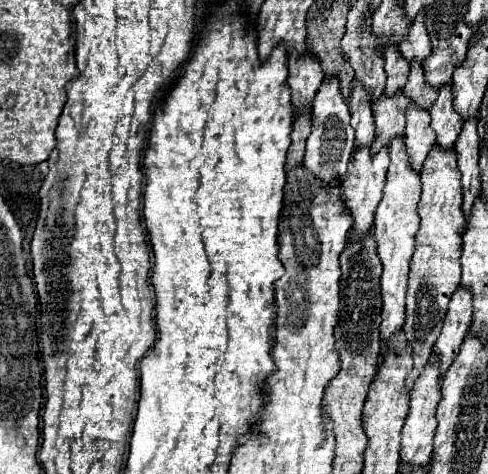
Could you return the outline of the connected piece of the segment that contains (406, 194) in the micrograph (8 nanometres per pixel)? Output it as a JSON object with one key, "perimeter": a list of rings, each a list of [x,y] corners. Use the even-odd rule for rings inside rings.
{"perimeter":[[[394,138],[390,142],[390,168],[386,176],[384,196],[378,204],[376,216],[374,216],[374,234],[378,240],[378,256],[382,260],[384,272],[380,278],[382,284],[382,348],[390,340],[390,336],[402,328],[404,324],[404,298],[406,298],[406,284],[408,284],[408,266],[414,252],[414,236],[420,228],[420,216],[418,216],[418,202],[420,202],[420,176],[416,170],[412,170],[412,164],[408,162],[404,138]]]}

